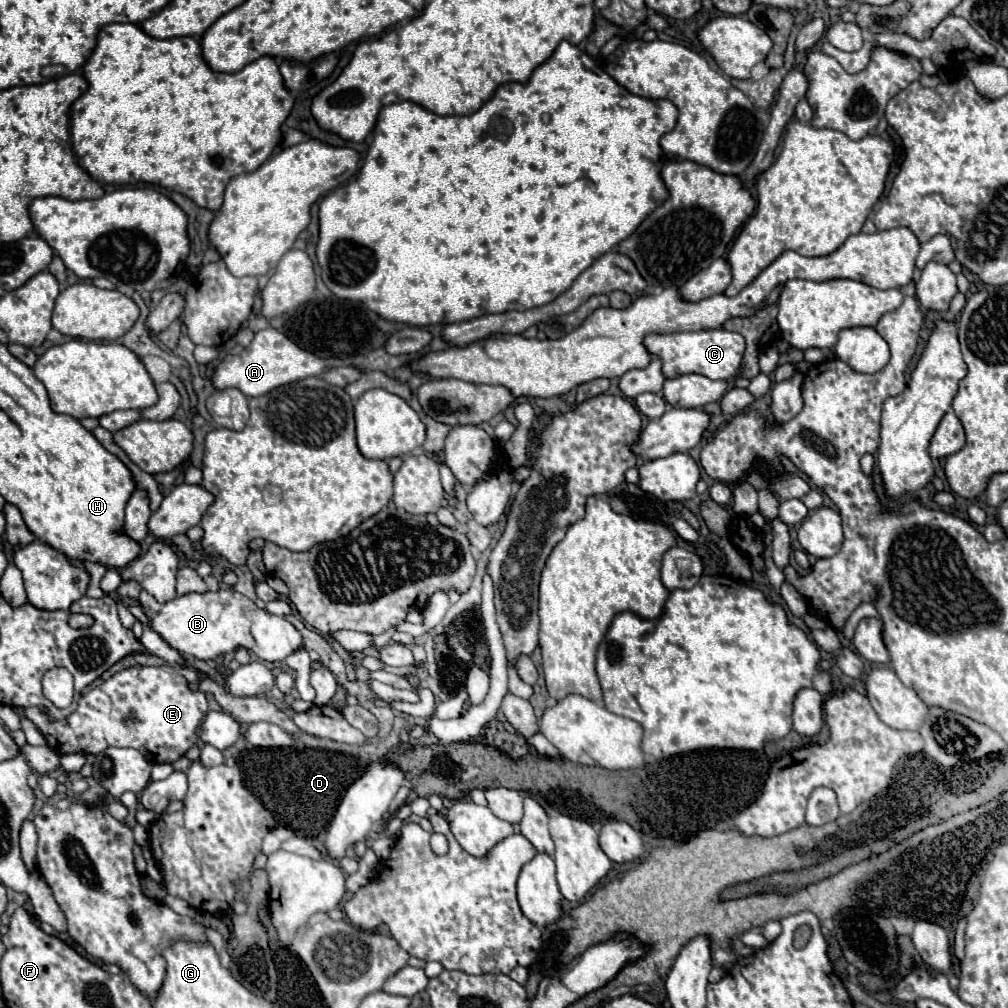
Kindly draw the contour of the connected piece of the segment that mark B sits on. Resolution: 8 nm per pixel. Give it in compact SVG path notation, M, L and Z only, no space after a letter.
M221 589L215 593L189 593L175 597L169 603L157 603L153 595L141 591L138 602L149 617L153 631L157 631L173 649L203 661L235 651L237 647L245 647L259 659L275 663L283 661L303 645L301 633L287 619L259 609L251 599L233 589Z

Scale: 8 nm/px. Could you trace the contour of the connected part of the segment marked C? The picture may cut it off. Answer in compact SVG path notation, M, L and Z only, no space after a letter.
M705 329L691 333L671 333L671 335L647 335L643 345L649 353L661 359L661 371L665 379L675 379L687 373L699 373L709 379L731 379L737 375L743 353L745 339L739 333L725 329Z

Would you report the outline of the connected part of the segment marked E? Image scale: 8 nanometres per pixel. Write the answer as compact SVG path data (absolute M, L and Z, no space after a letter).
M133 667L125 669L119 675L113 675L111 679L103 681L101 685L93 687L91 691L83 693L79 699L79 707L75 713L71 713L63 721L49 721L47 715L37 707L23 709L23 715L37 725L37 729L47 739L47 745L57 755L67 753L101 753L107 747L133 747L145 755L151 763L173 763L179 757L183 757L195 743L197 743L197 727L201 719L205 717L209 705L205 693L199 689L191 689L187 679L175 671L169 671L165 667Z

